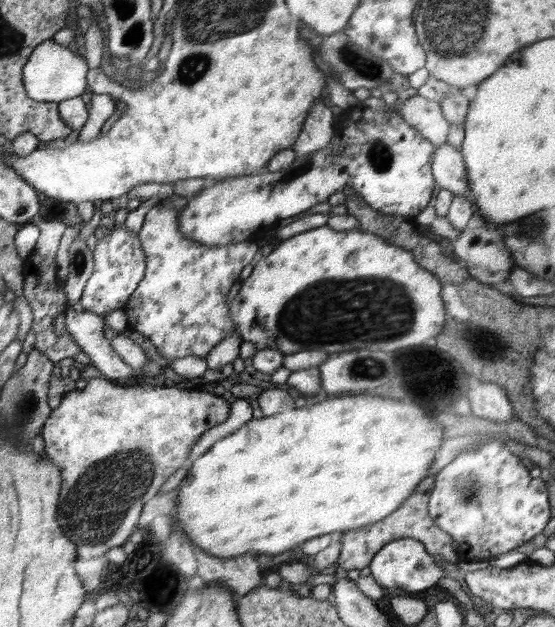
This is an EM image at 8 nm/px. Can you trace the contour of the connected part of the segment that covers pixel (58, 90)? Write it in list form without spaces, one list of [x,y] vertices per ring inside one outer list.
[[[53,38],[44,42],[30,56],[23,68],[23,83],[27,95],[38,102],[64,102],[77,98],[87,89],[87,72],[89,66],[73,48],[56,44]]]

